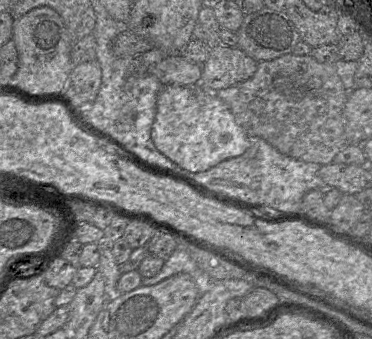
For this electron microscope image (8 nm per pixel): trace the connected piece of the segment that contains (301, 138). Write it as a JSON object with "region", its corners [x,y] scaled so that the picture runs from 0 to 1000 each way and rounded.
{"region":[[[769,159],[728,180],[694,183],[685,218],[667,236],[578,274],[621,322],[634,357],[669,404],[699,404],[755,451],[820,478],[876,487],[933,425],[925,319],[933,268],[898,189],[866,189],[836,162]]]}

